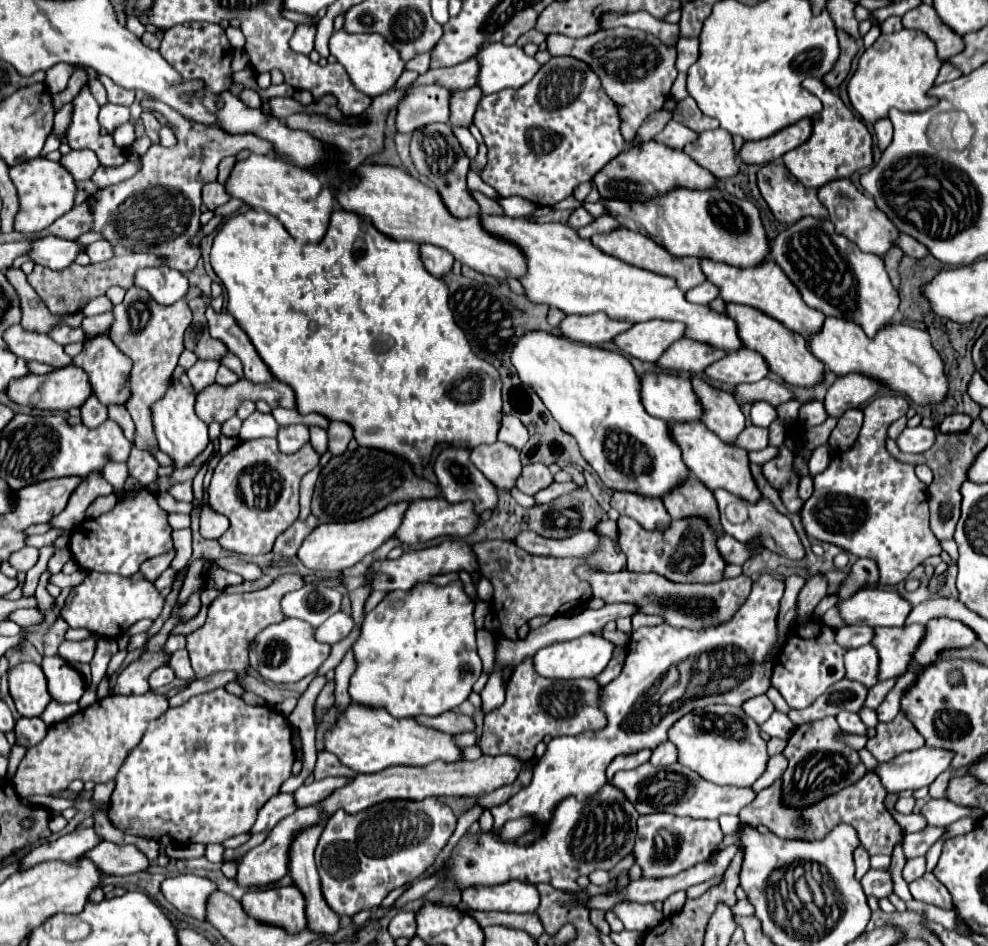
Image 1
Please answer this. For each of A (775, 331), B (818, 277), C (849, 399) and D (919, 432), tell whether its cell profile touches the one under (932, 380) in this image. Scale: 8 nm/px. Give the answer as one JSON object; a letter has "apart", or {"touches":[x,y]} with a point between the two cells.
{"A":{"touches":[814,355]},"B":{"touches":[860,327]},"C":{"touches":[862,376]},"D":"apart"}

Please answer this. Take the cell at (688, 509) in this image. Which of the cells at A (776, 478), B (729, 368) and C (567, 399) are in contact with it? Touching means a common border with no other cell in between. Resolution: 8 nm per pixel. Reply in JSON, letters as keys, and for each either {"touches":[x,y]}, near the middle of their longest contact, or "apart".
{"A":"apart","B":"apart","C":{"touches":[676,488]}}

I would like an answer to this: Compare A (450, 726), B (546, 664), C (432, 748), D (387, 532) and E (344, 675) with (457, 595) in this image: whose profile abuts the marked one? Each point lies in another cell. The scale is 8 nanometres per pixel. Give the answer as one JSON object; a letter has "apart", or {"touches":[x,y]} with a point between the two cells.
{"A":{"touches":[434,715]},"B":"apart","C":{"touches":[382,708]},"D":"apart","E":{"touches":[352,675]}}

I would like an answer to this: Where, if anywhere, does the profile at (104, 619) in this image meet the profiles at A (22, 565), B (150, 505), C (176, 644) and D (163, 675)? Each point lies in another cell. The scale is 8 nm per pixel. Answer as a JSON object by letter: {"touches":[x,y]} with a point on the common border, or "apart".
{"A":"apart","B":{"touches":[111,573]},"C":"apart","D":"apart"}

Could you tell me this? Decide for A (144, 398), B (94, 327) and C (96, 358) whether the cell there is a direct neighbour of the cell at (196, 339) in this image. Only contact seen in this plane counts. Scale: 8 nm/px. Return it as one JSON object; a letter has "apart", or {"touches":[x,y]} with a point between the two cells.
{"A":{"touches":[189,324]},"B":"apart","C":"apart"}

